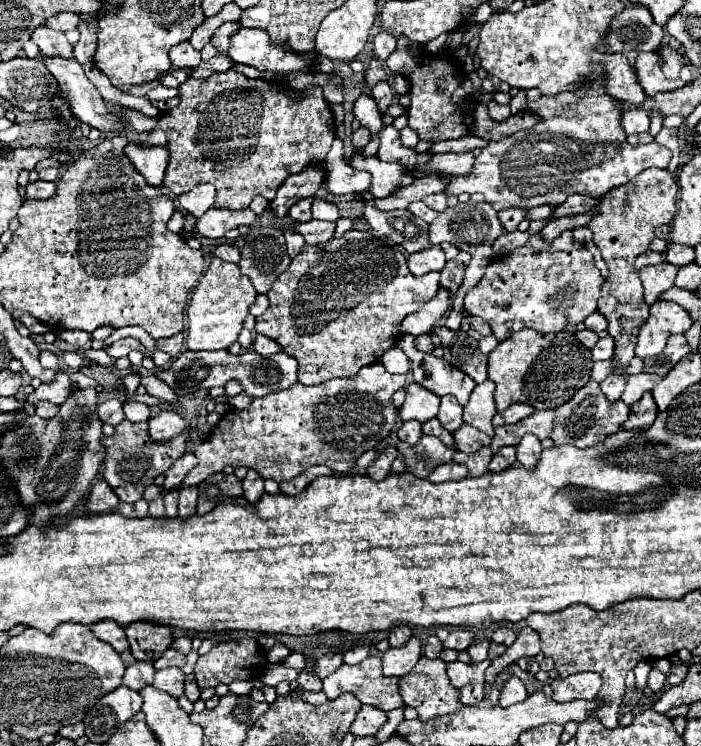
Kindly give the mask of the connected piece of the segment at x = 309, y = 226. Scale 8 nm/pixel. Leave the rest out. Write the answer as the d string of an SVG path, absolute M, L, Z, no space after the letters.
M309 220L295 224L295 232L303 236L307 244L323 244L327 242L335 232L335 222L323 222L323 220Z

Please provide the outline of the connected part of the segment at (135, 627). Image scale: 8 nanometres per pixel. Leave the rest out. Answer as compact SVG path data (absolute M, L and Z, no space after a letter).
M131 622L131 626L125 628L131 654L137 660L155 662L165 648L173 642L171 628L159 626L153 622Z

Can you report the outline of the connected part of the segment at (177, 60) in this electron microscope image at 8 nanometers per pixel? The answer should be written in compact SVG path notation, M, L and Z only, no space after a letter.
M189 42L173 46L169 50L169 58L173 68L195 68L201 62L201 54Z

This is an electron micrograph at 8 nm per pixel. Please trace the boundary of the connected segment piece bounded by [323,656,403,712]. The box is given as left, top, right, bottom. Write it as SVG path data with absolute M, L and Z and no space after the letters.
M369 656L359 664L341 664L331 676L323 680L327 698L337 698L343 692L355 694L363 704L381 708L385 712L403 706L399 694L401 678L387 678L381 672L381 658Z

